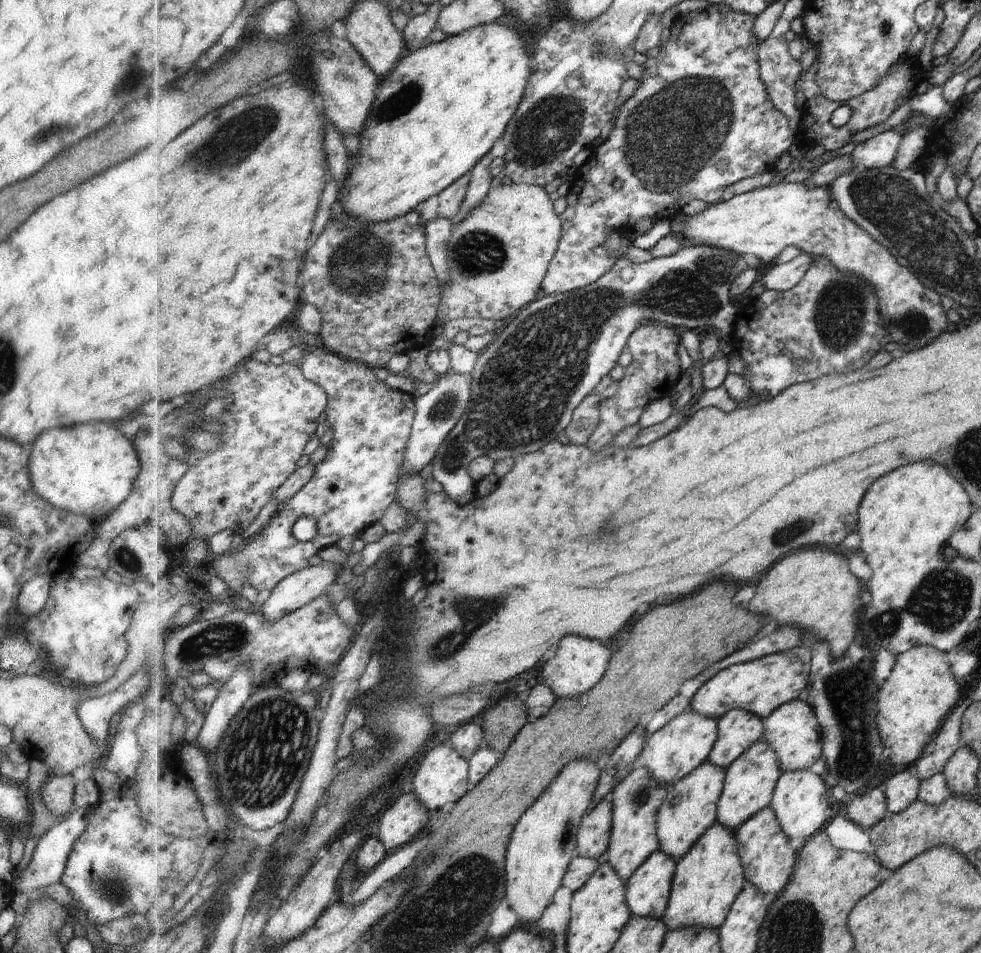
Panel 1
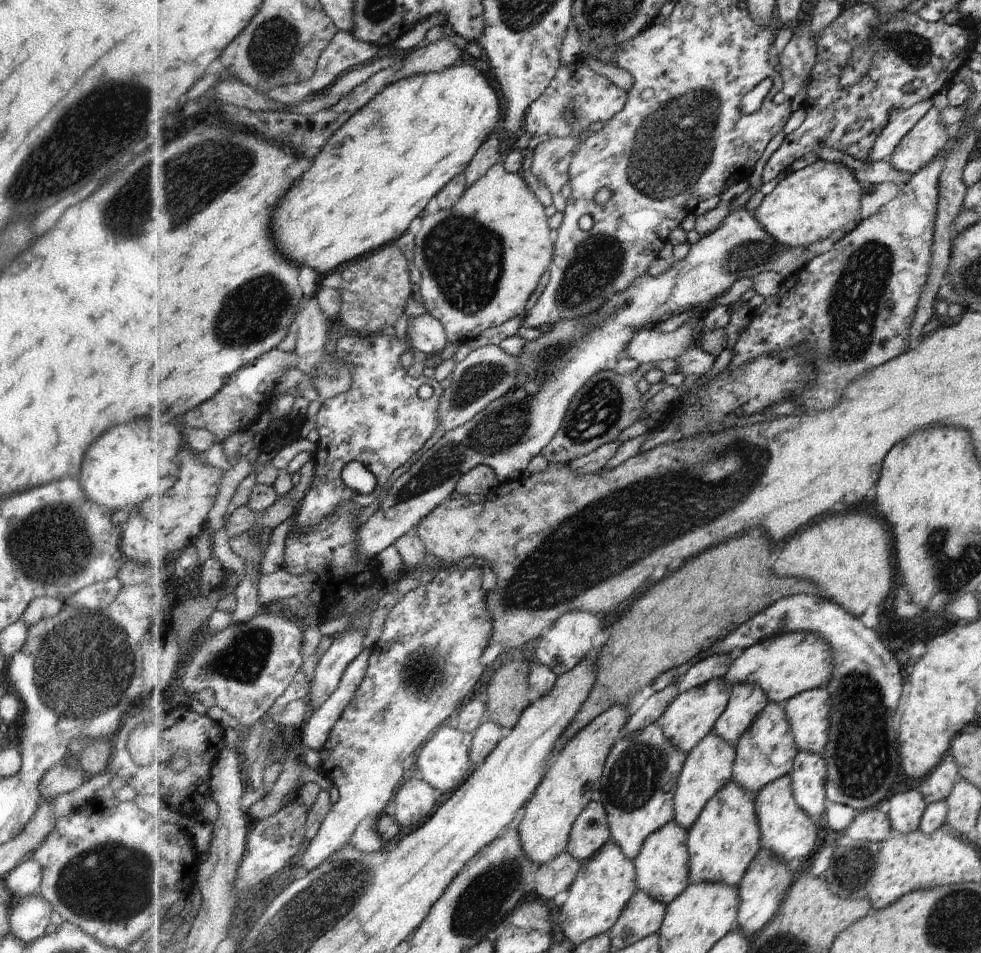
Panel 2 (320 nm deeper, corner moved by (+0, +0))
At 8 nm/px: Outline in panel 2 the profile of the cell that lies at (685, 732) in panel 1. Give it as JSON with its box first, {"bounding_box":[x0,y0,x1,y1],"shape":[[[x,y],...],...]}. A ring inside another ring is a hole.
{"bounding_box":[658,678,732,756],"shape":[[[715,678],[703,686],[697,686],[697,688],[691,688],[689,692],[680,693],[667,708],[665,715],[658,721],[662,726],[663,733],[689,756],[707,736],[714,732],[715,726],[722,719],[730,704],[731,692],[732,685],[727,684],[726,680]]]}

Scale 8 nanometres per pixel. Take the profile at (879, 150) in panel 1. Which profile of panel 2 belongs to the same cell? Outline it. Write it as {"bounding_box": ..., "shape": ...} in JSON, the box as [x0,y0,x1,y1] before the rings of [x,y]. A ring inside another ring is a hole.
{"bounding_box":[889,106,952,175],"shape":[[[933,106],[893,152],[889,158],[893,166],[905,173],[917,175],[923,166],[939,158],[952,130],[943,126],[944,123],[939,110]]]}

